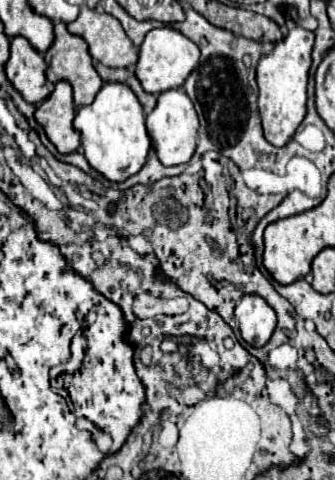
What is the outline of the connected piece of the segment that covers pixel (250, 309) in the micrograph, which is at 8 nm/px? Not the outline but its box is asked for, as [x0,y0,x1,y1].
[235,295,277,347]

